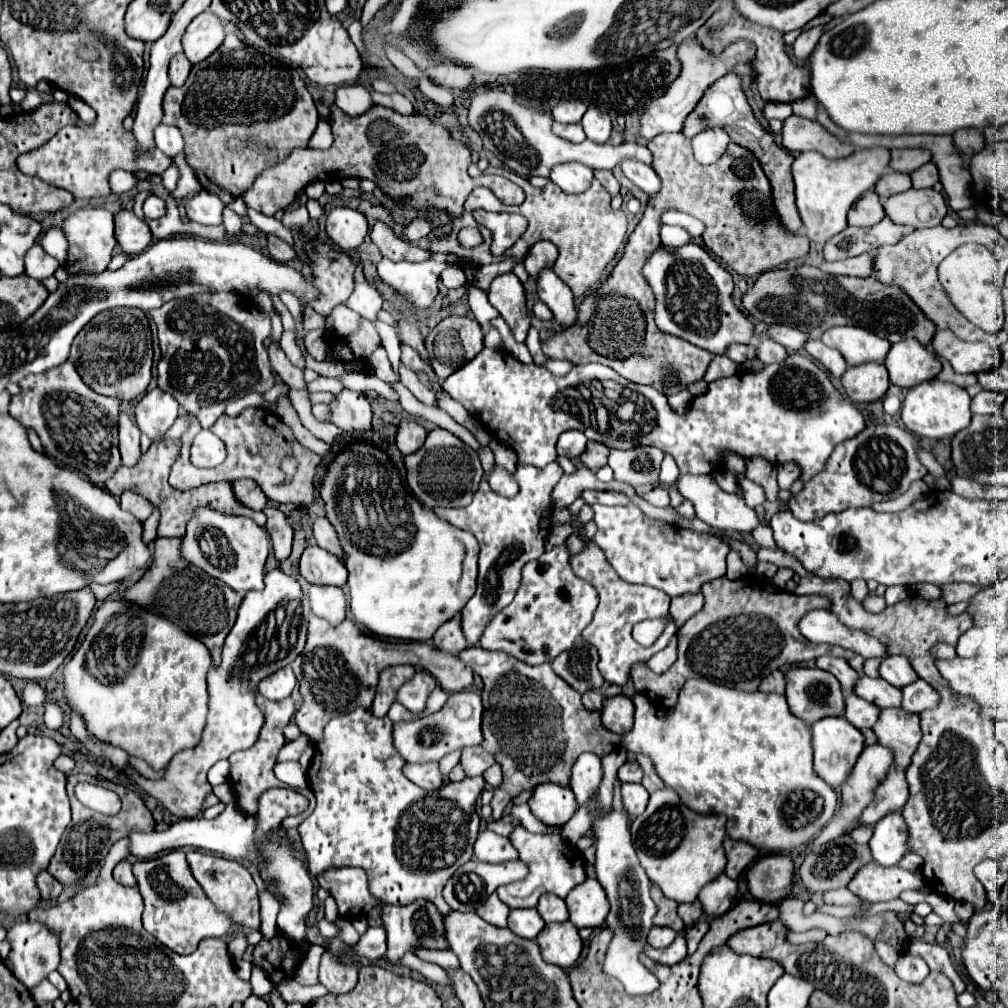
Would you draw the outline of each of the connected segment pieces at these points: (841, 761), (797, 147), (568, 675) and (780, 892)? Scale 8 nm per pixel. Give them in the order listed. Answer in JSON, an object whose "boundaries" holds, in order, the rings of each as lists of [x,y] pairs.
{"boundaries":[[[[826,717],[812,725],[812,747],[814,747],[814,771],[832,787],[840,789],[844,779],[848,777],[850,769],[854,767],[858,755],[864,749],[862,733],[850,725],[844,717]]],[[[790,115],[782,127],[782,145],[792,153],[802,151],[818,151],[824,157],[840,159],[854,153],[852,145],[842,143],[834,135],[830,135],[818,121],[804,119],[798,115]]],[[[578,639],[570,651],[552,661],[552,669],[578,693],[586,693],[590,689],[600,691],[604,679],[598,671],[598,661],[598,651],[590,643]]],[[[784,853],[766,855],[748,869],[746,879],[754,899],[778,903],[788,897],[794,887],[794,863]]]]}

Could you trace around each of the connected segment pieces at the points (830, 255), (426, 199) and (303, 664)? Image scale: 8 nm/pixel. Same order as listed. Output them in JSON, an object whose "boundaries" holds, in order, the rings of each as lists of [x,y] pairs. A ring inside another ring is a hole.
{"boundaries":[[[[884,217],[880,223],[872,227],[846,227],[842,233],[834,235],[824,245],[824,259],[842,261],[848,257],[862,255],[866,251],[876,251],[882,245],[900,241],[906,231],[908,227],[896,225],[888,217]]],[[[334,105],[330,109],[330,121],[332,121],[332,133],[334,133],[332,147],[326,150],[310,149],[309,147],[294,149],[284,161],[276,163],[274,167],[264,169],[256,177],[252,189],[248,189],[242,195],[250,209],[256,209],[264,215],[274,215],[276,211],[290,205],[294,201],[296,191],[300,191],[308,183],[312,183],[316,179],[320,179],[322,182],[340,181],[340,175],[346,176],[344,178],[354,175],[360,179],[376,181],[382,191],[386,191],[392,197],[402,199],[408,207],[414,207],[420,211],[442,209],[442,211],[450,213],[452,217],[462,213],[462,205],[464,205],[468,193],[476,187],[474,179],[466,173],[468,165],[470,165],[470,149],[464,143],[454,141],[440,123],[430,121],[426,115],[418,115],[418,113],[400,115],[394,109],[386,109],[380,105],[370,107],[366,113],[362,113],[358,117],[350,117]]],[[[312,617],[308,625],[306,647],[292,663],[304,699],[302,707],[294,715],[296,725],[316,745],[318,741],[322,741],[324,727],[332,717],[338,717],[338,713],[350,713],[356,707],[370,709],[380,671],[388,665],[400,663],[410,663],[418,669],[426,669],[438,679],[446,693],[462,691],[474,681],[474,671],[464,661],[458,661],[456,655],[432,649],[428,643],[380,641],[370,635],[364,635],[354,621],[346,619],[338,629],[334,629],[332,625],[326,625],[326,621],[322,621],[320,617]]]]}

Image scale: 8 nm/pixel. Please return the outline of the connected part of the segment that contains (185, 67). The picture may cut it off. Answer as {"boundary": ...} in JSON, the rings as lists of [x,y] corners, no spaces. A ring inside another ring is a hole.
{"boundary":[[[178,53],[170,59],[170,67],[168,67],[168,77],[170,77],[170,83],[174,87],[182,87],[182,83],[188,79],[188,73],[190,73],[192,65],[190,61],[186,59],[184,53]]]}

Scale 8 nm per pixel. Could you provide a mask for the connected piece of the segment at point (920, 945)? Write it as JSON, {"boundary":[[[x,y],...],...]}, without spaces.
{"boundary":[[[910,941],[910,943],[908,943],[908,951],[922,955],[924,961],[928,963],[930,971],[940,971],[940,973],[944,973],[944,975],[952,981],[956,993],[962,993],[962,991],[966,989],[966,987],[964,987],[964,981],[960,979],[960,975],[958,975],[956,969],[954,969],[954,965],[952,965],[952,961],[950,961],[950,955],[948,955],[948,951],[946,951],[944,945],[938,945],[938,943],[930,945],[930,943],[924,943],[924,941]]]}

